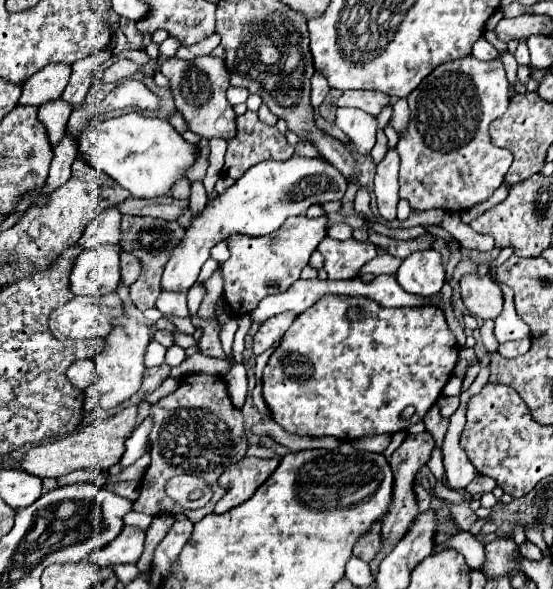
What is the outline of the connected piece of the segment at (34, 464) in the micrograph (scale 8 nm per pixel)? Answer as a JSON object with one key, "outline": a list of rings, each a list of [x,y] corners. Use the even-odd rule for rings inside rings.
{"outline":[[[131,404],[129,408],[121,410],[119,414],[111,416],[107,420],[89,424],[87,428],[83,428],[79,432],[73,432],[73,434],[65,436],[63,440],[55,440],[55,442],[47,442],[47,444],[31,448],[21,462],[21,470],[29,472],[29,474],[35,474],[39,478],[45,478],[45,476],[47,478],[57,478],[57,476],[69,474],[69,472],[79,470],[79,468],[91,468],[91,470],[107,472],[113,464],[119,464],[119,460],[125,452],[125,440],[129,438],[129,434],[135,428],[137,410],[139,410],[139,406]]]}

